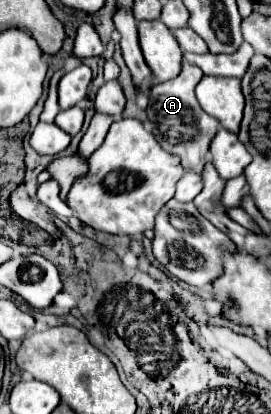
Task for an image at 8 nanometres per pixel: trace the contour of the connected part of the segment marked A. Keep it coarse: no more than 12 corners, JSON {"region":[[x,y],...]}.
{"region":[[202,70],[150,88],[148,124],[182,166],[202,172],[216,118],[200,110]]}

